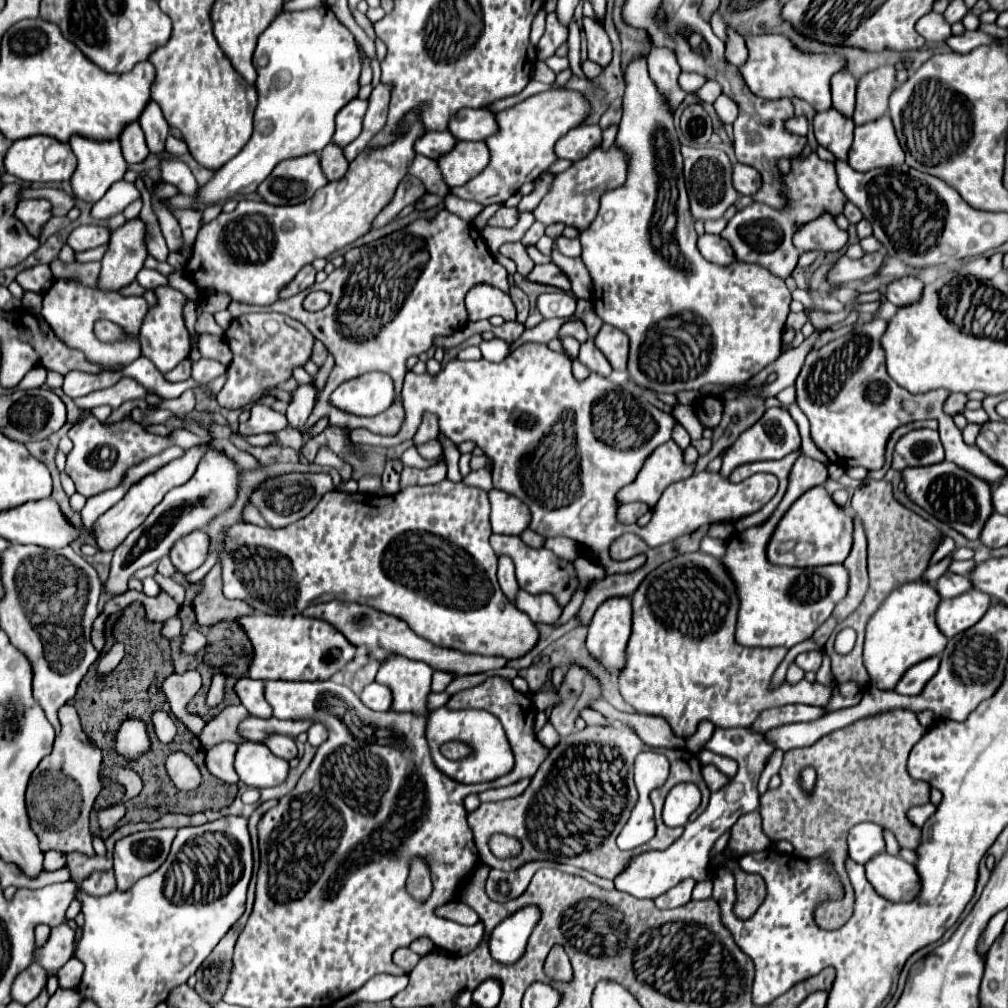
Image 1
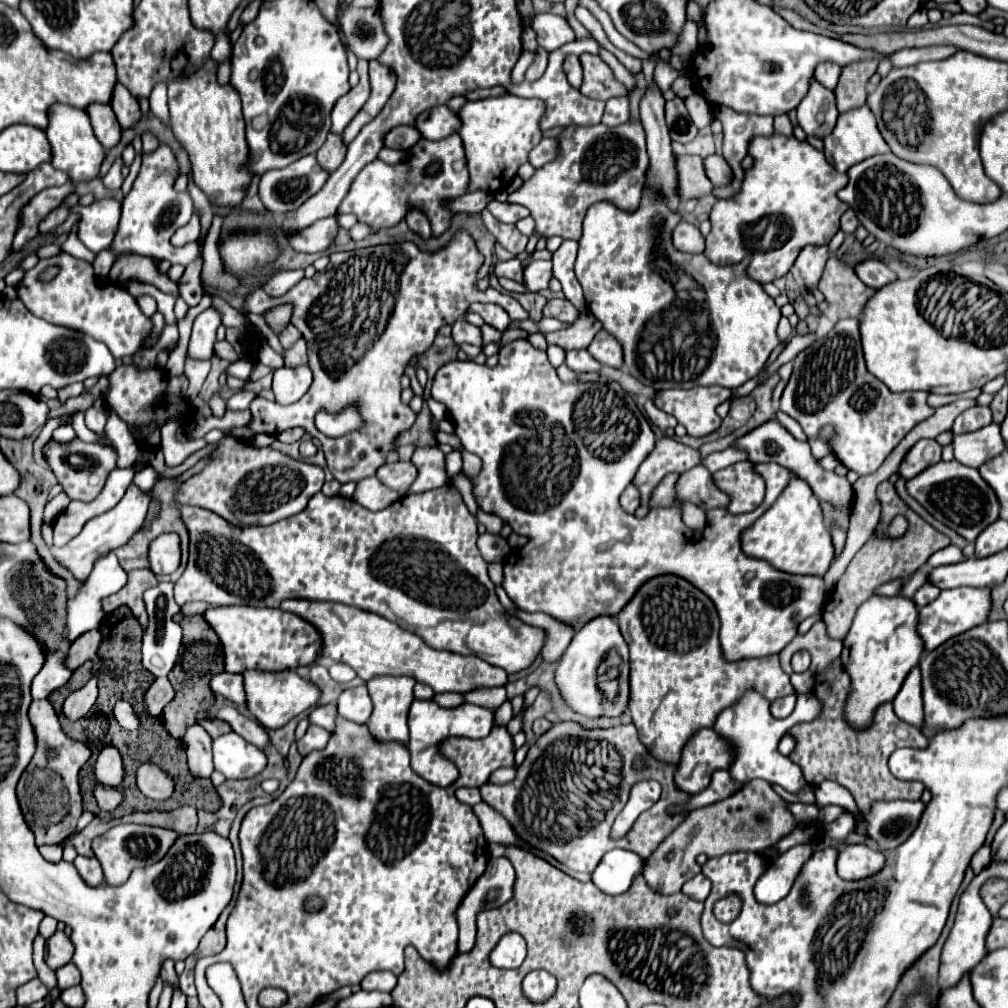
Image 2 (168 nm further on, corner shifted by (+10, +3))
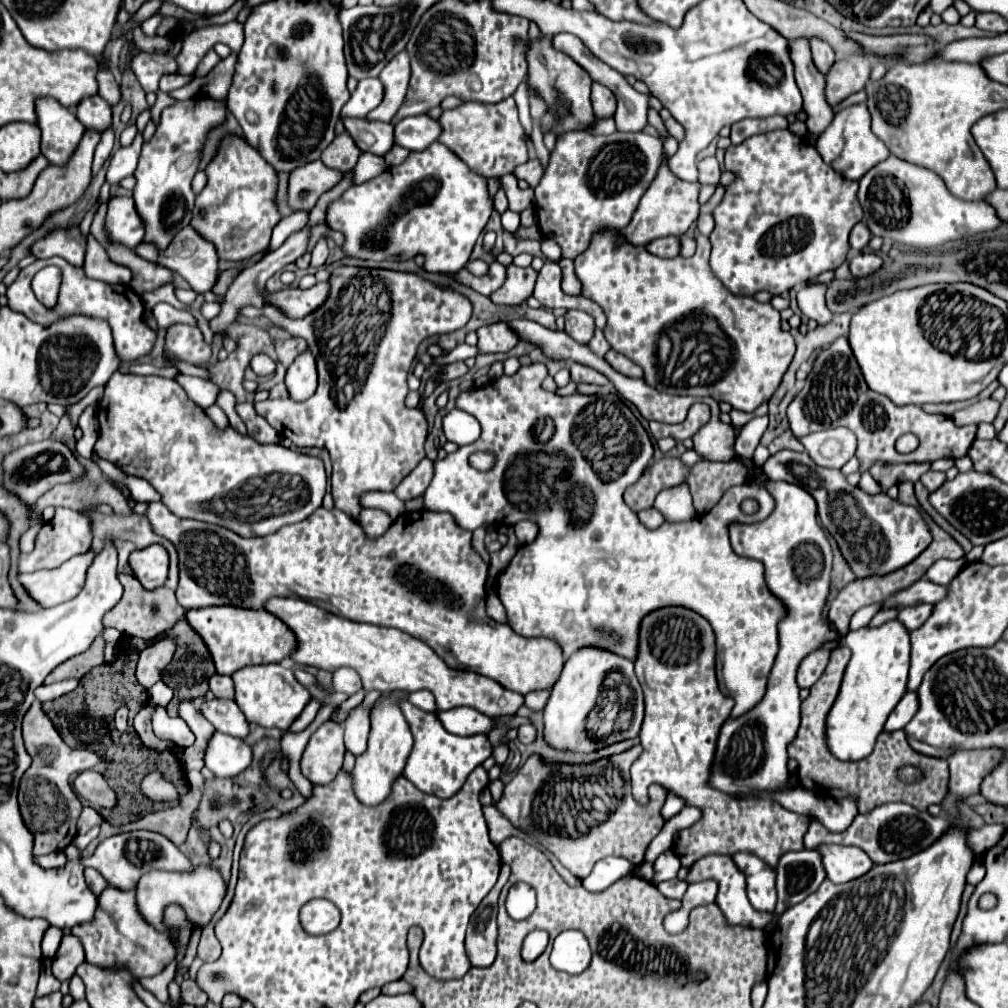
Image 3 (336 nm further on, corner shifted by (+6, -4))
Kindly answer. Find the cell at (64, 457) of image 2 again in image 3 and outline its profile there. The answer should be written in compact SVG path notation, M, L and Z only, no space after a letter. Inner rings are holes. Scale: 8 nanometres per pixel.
M42 440L42 442L28 444L24 448L18 448L10 452L10 456L6 456L4 460L4 484L12 492L18 492L18 496L22 496L26 504L32 504L38 496L42 496L42 492L50 490L58 482L70 484L80 478L84 478L84 466L76 460L76 456L70 452L66 444L52 442L52 440Z

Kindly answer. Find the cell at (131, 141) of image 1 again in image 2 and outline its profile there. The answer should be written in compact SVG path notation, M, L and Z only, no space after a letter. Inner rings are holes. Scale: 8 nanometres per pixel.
M94 103L86 107L86 113L90 117L94 135L98 137L98 141L102 143L104 149L114 147L120 141L120 125L114 117L114 111L110 109L110 105L106 103Z

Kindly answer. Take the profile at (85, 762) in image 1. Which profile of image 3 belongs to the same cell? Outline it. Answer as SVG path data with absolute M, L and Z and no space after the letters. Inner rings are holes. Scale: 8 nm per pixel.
M38 700L26 712L22 732L26 750L32 756L32 766L20 780L20 794L18 794L20 812L24 824L34 834L34 854L42 856L50 852L60 852L76 836L76 820L82 812L82 804L76 792L72 790L72 776L88 768L94 768L100 762L100 756L96 752L74 750L66 746L66 742L60 738L58 730L50 722L50 718L44 714L42 702Z

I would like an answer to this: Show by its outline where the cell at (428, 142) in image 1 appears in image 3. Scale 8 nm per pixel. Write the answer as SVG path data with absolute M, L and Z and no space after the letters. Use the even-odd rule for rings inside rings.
M344 120L344 126L362 152L384 156L396 144L392 124L370 122L370 120Z

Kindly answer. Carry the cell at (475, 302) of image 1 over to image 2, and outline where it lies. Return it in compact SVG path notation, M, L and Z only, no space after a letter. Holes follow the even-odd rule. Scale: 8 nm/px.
M474 303L474 305L470 305L470 311L478 313L478 315L484 319L484 323L492 325L492 327L498 329L498 331L504 331L504 329L510 325L510 317L508 317L508 313L506 313L500 305Z

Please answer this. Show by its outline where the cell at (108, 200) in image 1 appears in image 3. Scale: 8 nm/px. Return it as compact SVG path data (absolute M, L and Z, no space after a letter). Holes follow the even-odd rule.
M136 134L134 142L128 148L120 148L108 166L108 174L106 180L110 184L118 184L122 178L132 176L136 172L136 164L138 164L138 156L140 156L140 148L142 148L142 134Z

